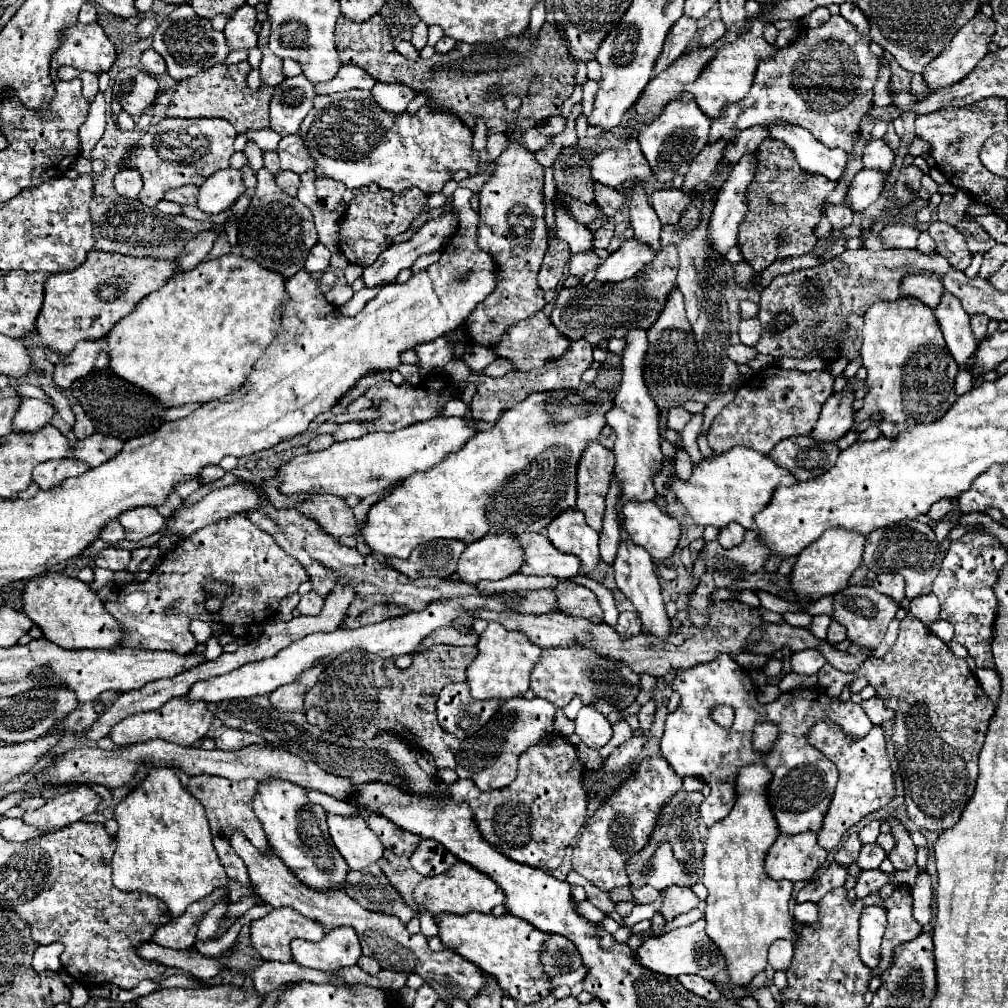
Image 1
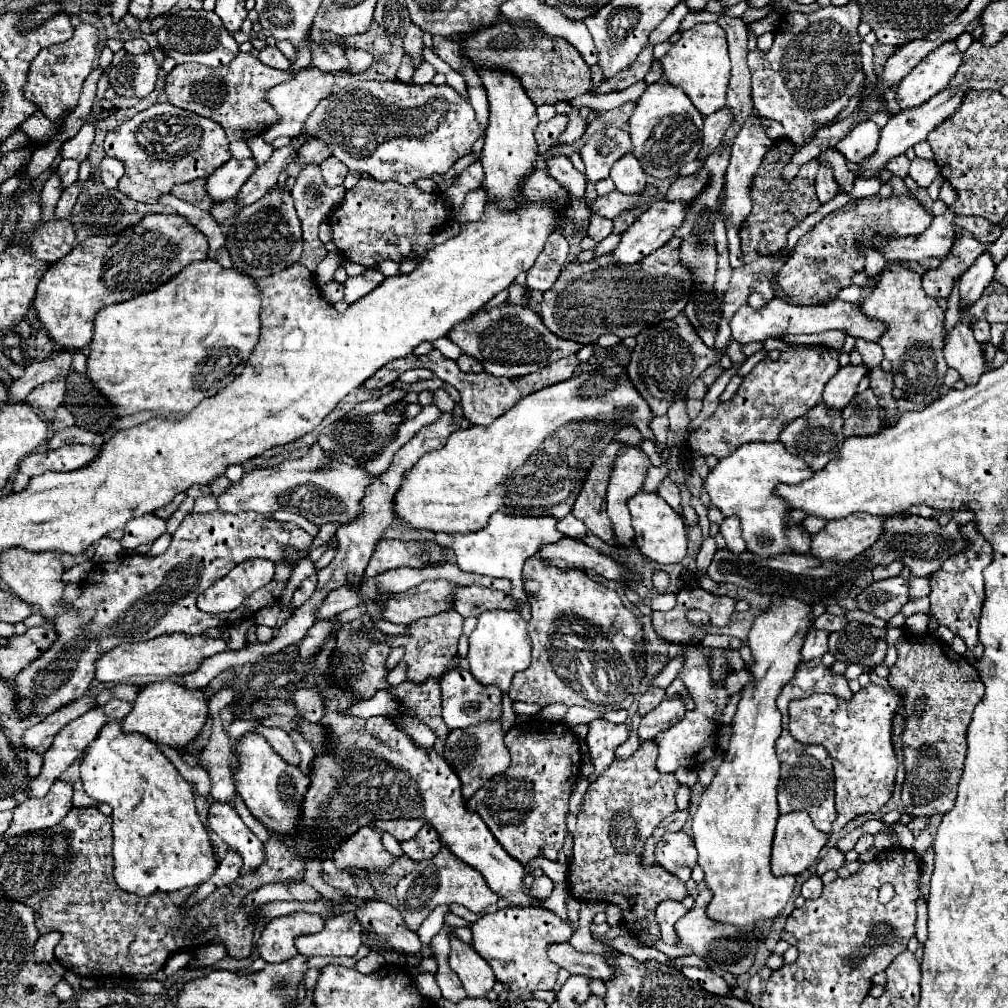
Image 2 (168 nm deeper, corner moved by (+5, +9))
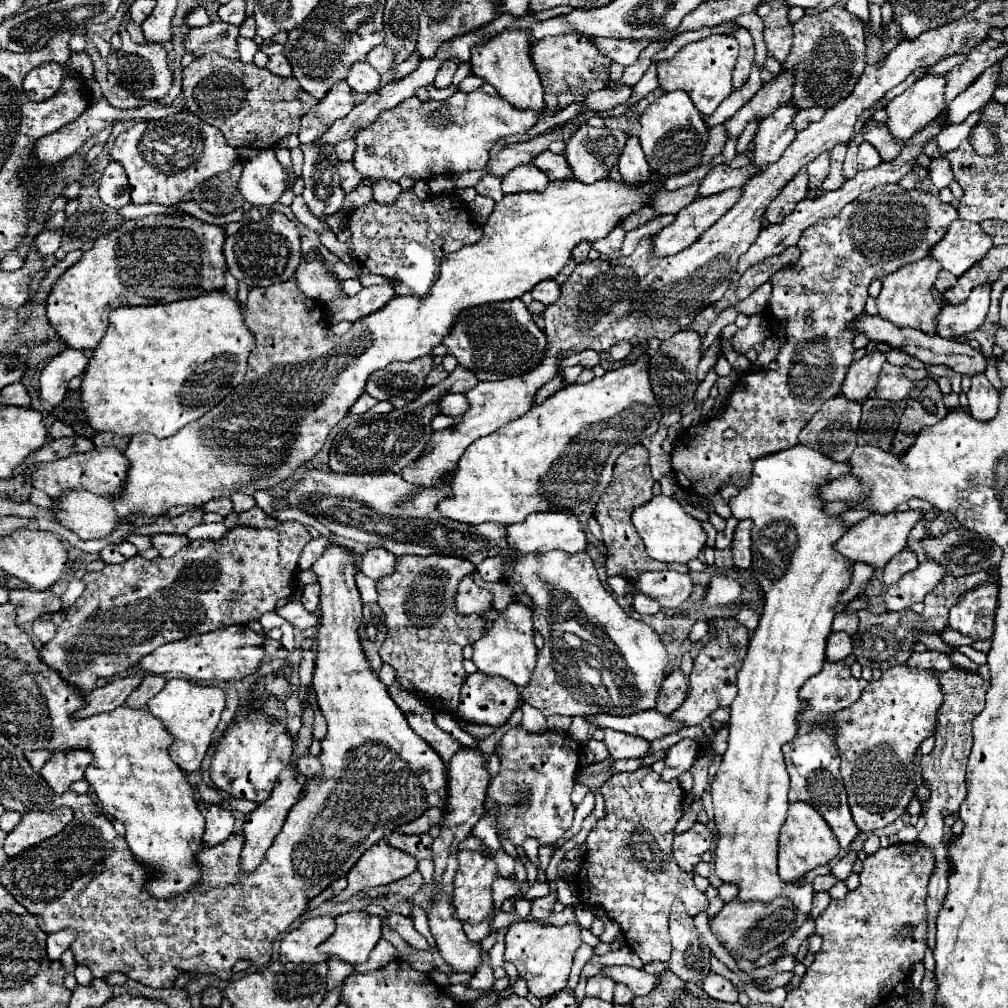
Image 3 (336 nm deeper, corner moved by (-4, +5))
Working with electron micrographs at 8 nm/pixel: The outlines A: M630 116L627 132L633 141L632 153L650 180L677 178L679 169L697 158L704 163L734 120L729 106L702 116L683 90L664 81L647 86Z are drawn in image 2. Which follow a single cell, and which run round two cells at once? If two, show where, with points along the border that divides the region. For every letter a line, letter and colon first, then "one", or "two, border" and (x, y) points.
A: two, border (704, 117), (701, 137), (698, 157)

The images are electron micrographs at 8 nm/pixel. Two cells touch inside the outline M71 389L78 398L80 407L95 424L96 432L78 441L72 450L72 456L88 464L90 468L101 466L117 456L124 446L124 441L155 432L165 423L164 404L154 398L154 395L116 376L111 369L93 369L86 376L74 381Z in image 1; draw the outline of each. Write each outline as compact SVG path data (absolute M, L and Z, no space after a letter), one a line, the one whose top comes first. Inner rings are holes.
M93 369L86 376L74 381L71 389L74 396L78 398L80 407L94 422L96 432L126 441L155 432L165 423L166 409L164 404L154 398L154 395L150 395L138 386L116 376L114 372L111 372L111 369Z
M95 432L88 438L83 438L73 447L72 456L90 468L101 466L117 456L124 446L124 441L107 434Z

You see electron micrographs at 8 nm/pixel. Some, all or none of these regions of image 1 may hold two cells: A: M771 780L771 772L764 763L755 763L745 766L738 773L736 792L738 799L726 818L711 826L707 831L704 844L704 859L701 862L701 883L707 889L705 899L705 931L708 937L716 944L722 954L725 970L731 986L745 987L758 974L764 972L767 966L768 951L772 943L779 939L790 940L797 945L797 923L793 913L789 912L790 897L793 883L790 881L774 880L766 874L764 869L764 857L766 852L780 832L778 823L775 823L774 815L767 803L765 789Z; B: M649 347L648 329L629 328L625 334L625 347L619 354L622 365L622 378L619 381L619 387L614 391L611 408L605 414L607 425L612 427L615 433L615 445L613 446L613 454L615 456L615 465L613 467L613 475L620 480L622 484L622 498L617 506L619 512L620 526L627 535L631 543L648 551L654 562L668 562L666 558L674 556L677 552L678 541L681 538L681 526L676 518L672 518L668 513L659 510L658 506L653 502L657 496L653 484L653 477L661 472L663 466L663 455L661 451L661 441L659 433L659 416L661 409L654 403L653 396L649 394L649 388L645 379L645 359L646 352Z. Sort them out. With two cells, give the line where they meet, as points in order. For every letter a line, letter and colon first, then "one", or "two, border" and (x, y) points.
A: one
B: two, border (652, 501), (627, 501), (620, 509), (622, 515), (620, 522)

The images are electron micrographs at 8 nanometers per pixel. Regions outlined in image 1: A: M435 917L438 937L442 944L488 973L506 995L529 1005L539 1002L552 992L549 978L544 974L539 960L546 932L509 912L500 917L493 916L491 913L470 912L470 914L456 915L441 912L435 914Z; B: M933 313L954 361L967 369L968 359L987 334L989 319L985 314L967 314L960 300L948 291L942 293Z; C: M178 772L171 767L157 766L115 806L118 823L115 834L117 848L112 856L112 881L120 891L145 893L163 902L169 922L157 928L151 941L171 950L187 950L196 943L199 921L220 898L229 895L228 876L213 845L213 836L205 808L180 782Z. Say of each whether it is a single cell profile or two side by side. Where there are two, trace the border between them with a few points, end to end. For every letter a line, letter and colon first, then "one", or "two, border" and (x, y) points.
A: one
B: two, border (970, 315), (971, 332), (978, 341)
C: two, border (226, 889), (212, 891), (203, 898), (193, 901), (175, 920), (169, 921)

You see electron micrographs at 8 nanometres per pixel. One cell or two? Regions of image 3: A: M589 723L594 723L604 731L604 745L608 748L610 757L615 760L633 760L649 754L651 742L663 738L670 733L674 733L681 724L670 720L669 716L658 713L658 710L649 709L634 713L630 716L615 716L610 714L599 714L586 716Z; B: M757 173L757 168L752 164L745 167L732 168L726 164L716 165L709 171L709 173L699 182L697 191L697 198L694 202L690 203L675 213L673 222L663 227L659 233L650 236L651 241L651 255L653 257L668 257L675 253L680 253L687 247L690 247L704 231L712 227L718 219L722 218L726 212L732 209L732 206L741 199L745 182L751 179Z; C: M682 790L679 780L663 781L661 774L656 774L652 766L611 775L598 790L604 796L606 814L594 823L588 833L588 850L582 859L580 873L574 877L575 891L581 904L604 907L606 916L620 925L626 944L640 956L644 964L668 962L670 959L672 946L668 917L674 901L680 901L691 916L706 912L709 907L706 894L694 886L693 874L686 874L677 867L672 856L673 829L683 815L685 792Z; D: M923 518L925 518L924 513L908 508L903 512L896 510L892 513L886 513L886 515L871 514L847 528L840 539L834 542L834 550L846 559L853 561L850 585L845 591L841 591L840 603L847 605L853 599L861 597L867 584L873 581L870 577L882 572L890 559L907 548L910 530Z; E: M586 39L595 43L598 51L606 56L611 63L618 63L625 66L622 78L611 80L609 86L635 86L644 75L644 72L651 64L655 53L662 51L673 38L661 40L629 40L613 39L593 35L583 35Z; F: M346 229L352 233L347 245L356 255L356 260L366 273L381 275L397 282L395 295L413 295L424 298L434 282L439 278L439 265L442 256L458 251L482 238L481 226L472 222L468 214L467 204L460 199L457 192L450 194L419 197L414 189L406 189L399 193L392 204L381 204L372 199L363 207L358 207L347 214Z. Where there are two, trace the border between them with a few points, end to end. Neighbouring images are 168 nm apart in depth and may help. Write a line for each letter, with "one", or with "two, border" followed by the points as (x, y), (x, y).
A: two, border (603, 730), (606, 727), (613, 728), (621, 732), (635, 734), (650, 742)
B: two, border (740, 188), (727, 188), (710, 196), (696, 198)
C: one
D: two, border (853, 562), (867, 562), (879, 571)
E: two, border (651, 41), (633, 62), (625, 66)
F: one

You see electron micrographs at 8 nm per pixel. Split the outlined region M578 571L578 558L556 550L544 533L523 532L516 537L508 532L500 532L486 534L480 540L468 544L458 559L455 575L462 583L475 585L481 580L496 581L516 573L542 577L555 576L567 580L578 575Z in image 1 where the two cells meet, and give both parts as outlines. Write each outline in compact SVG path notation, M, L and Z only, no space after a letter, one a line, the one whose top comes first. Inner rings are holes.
M508 532L486 534L468 544L458 559L455 575L465 584L500 580L518 573L523 551L517 537Z
M523 532L517 536L517 541L523 551L518 574L555 576L563 580L578 575L578 558L556 550L544 533Z

